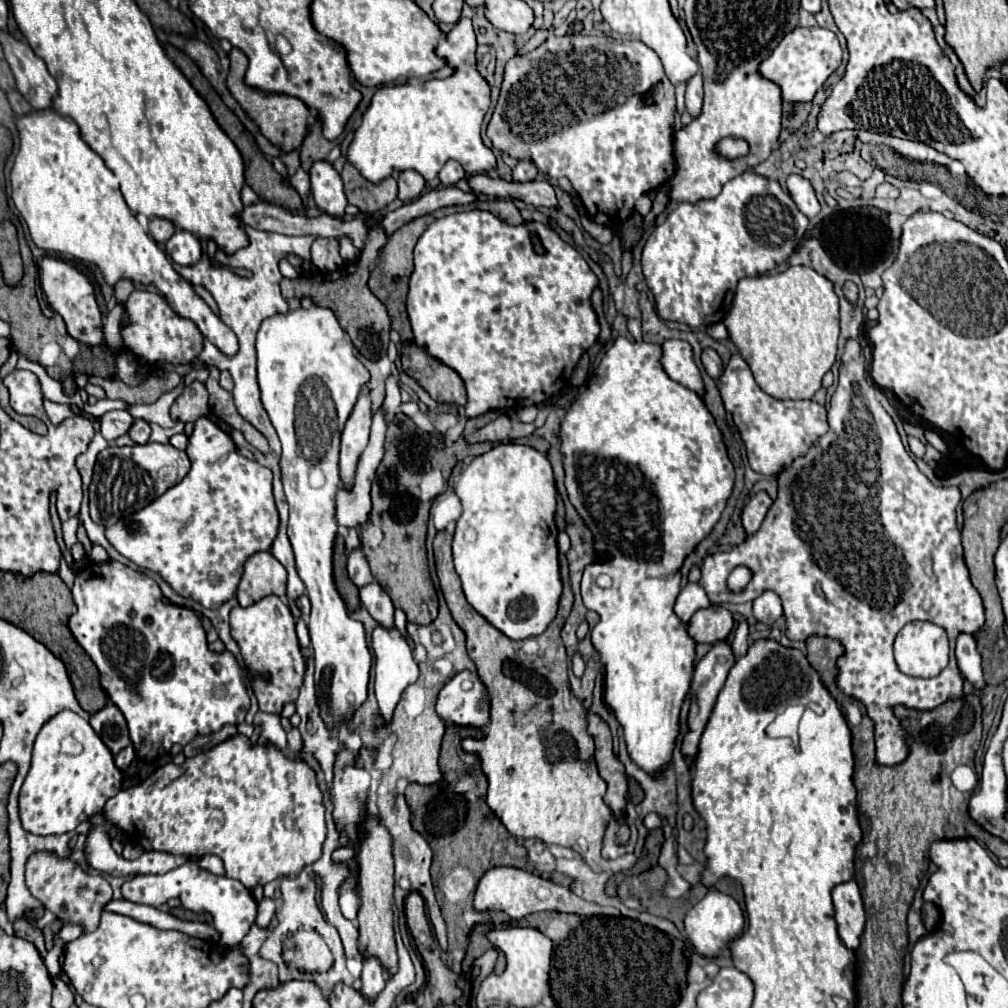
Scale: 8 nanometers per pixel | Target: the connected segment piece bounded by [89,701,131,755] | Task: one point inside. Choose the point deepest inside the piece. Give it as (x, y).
(109, 723)

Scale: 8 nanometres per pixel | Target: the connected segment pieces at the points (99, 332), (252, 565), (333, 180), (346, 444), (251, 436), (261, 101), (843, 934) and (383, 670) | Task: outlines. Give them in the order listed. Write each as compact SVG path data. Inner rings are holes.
M45 255L39 265L39 281L41 281L41 287L47 295L47 301L53 307L53 311L65 319L69 335L73 339L77 339L79 343L99 345L103 341L103 315L101 315L101 309L95 301L93 285L81 273L81 270L63 259L55 259L55 257Z
M253 553L243 567L241 581L237 585L237 601L241 607L253 605L267 595L277 595L285 599L287 569L269 553Z
M327 161L313 163L311 171L311 195L319 209L327 215L345 215L347 199L343 193L343 181L339 173Z
M363 389L361 397L351 413L351 417L345 423L345 429L341 433L341 459L339 459L339 473L341 473L341 485L345 491L353 489L353 475L357 469L359 455L363 453L367 439L369 439L369 427L371 427L371 401L369 391Z
M213 367L209 371L209 379L205 383L207 391L209 391L209 397L211 397L211 409L217 417L221 417L227 425L231 425L233 429L241 431L245 435L247 441L267 441L249 421L245 421L237 409L235 409L235 403L233 403L233 397L229 391L225 391L221 385L219 385L219 369Z
M233 47L231 53L229 53L229 61L231 61L231 69L229 69L229 75L227 75L227 89L237 99L237 103L245 109L247 117L255 121L255 125L259 127L261 135L267 137L283 153L299 149L303 139L305 139L305 135L307 135L309 109L305 107L305 103L301 99L297 99L297 97L269 95L269 93L263 93L259 89L253 89L253 87L245 85L243 77L245 77L245 71L247 71L247 57L245 57L245 53L241 49ZM283 127L285 127L285 135L283 135Z
M855 881L841 883L833 889L833 905L835 905L835 921L837 933L843 945L851 951L861 943L861 933L865 929L865 909L861 901L861 891Z
M375 627L373 635L371 635L371 651L373 651L373 659L375 659L375 697L377 697L377 705L379 705L379 725L389 725L391 723L391 715L395 705L401 699L401 693L405 691L405 687L409 687L411 683L417 681L419 677L419 667L413 659L413 653L407 645L407 641L395 633L395 631L387 631L383 627Z

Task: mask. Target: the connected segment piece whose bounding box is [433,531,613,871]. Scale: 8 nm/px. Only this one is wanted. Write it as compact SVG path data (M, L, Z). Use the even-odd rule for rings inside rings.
M439 531L433 539L433 551L443 597L455 623L467 635L469 657L491 697L487 737L481 741L465 741L465 749L477 751L481 757L481 769L489 781L487 805L513 837L535 837L543 843L571 847L593 871L609 871L611 863L601 857L601 839L613 813L603 801L607 785L595 767L595 745L593 737L587 733L587 713L581 701L569 691L567 655L561 641L563 623L551 623L543 635L535 637L539 651L527 655L521 649L521 641L505 637L467 603L453 567L451 539L447 531ZM543 683L551 683L551 693L547 689L547 697L530 688L533 685L545 687ZM563 697L571 697L569 709L565 709Z

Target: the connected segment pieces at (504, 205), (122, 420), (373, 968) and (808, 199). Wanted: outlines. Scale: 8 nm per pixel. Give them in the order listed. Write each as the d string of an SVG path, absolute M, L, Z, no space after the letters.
M489 199L489 201L483 201L483 209L491 211L495 217L499 217L501 221L505 221L509 225L525 223L525 219L521 217L519 209L509 199Z
M109 411L103 415L101 433L107 441L115 441L117 437L125 435L133 425L133 417L127 411Z
M375 957L365 959L363 963L363 973L361 973L361 995L365 997L365 1001L373 1003L373 997L377 997L377 993L381 993L381 989L385 987L387 981L387 973L381 967L381 963Z
M789 175L787 177L787 191L791 193L791 199L795 201L797 209L803 215L807 215L809 219L815 217L821 211L821 205L817 201L813 185L805 177L801 177L801 175Z

